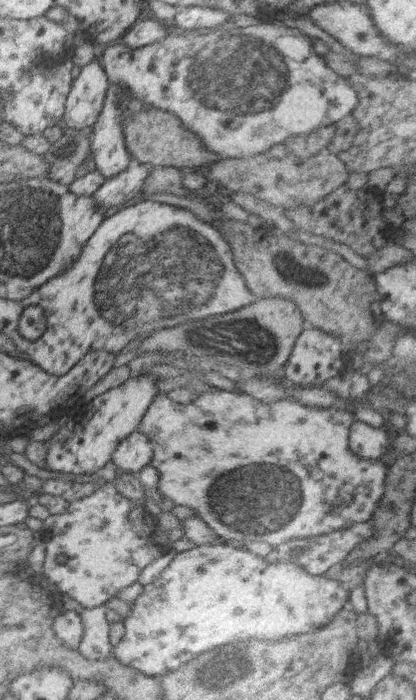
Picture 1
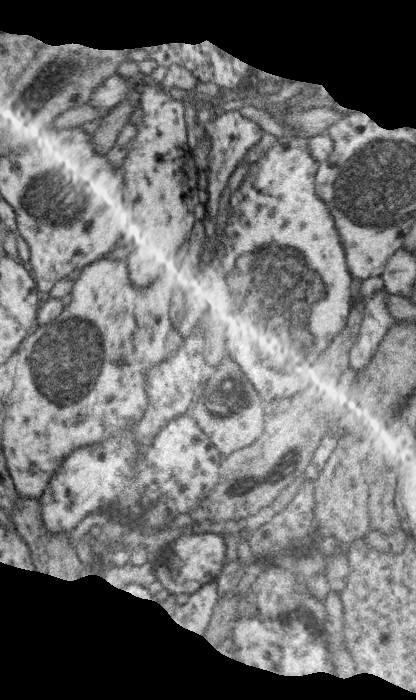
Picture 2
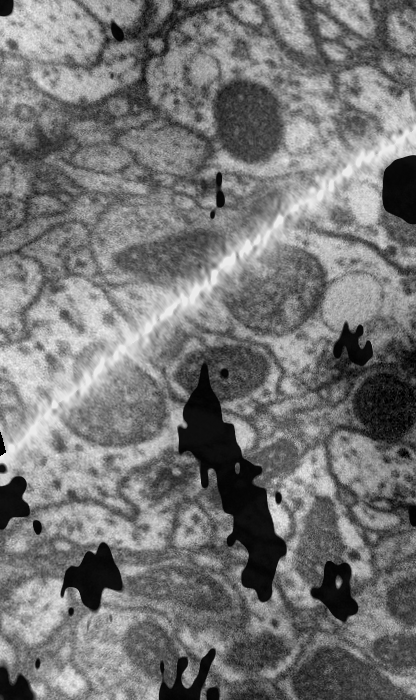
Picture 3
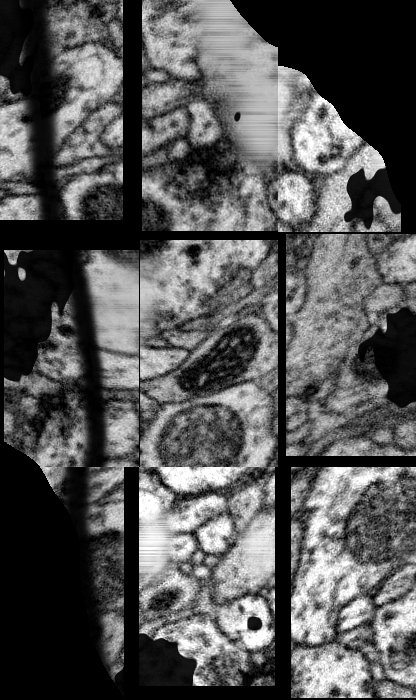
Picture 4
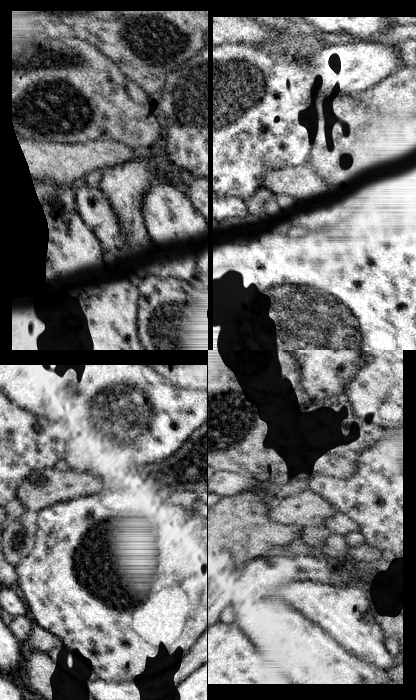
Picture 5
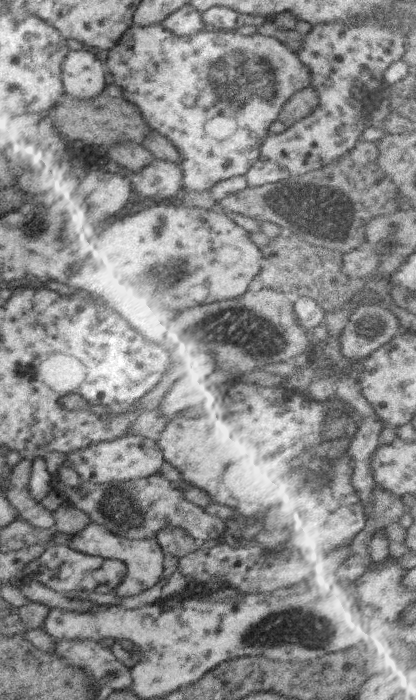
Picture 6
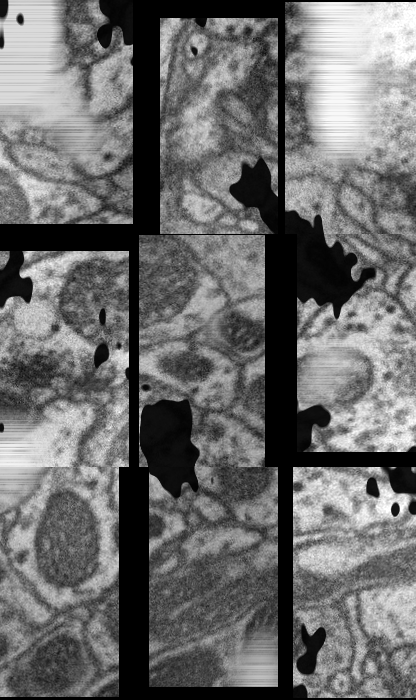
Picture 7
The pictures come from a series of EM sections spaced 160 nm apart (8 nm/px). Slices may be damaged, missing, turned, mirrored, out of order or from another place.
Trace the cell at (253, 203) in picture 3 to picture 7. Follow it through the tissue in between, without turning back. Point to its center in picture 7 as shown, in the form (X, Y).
(250, 260)

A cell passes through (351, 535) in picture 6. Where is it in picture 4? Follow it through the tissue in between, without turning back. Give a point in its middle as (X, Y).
(147, 136)

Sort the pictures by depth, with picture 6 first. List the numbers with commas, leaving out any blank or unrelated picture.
6, 4, 1, 2, 7, 3, 5

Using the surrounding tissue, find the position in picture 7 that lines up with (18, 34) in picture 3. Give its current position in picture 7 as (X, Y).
(411, 45)

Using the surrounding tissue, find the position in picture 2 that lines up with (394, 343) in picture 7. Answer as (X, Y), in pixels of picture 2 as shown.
(157, 505)

